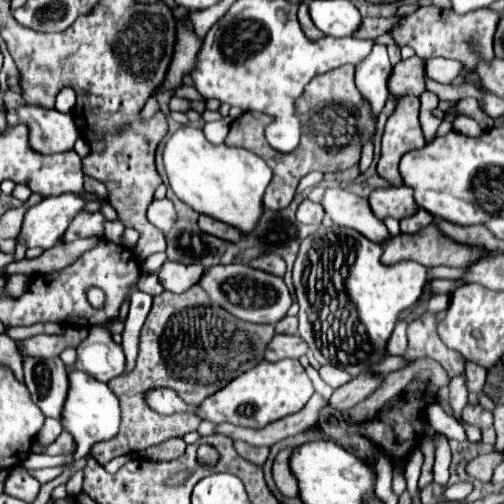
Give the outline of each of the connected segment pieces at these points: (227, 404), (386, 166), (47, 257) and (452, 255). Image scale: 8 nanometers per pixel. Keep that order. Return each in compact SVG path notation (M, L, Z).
M282 359L276 363L260 361L260 365L242 373L218 393L210 395L198 409L194 409L194 413L198 413L202 419L210 419L216 423L228 421L242 427L262 429L272 421L298 413L308 403L312 393L314 385L298 359Z
M406 95L398 97L396 111L388 117L381 139L381 153L378 161L378 175L392 185L402 185L398 173L398 161L404 153L426 145L424 131L418 121L420 99Z
M78 239L72 243L56 243L52 249L44 251L40 257L36 259L22 259L22 261L14 261L10 265L4 267L6 275L14 275L18 273L18 269L24 269L24 275L32 275L32 273L52 273L56 269L68 267L70 261L82 253L88 247L94 247L100 239Z
M434 223L424 227L424 229L420 229L418 233L412 233L412 235L400 233L400 235L388 237L380 245L384 247L384 263L386 265L394 265L398 261L416 261L416 263L420 263L424 267L438 267L438 265L468 267L468 265L472 265L484 253L482 247L470 247L470 245L458 243L458 241L442 235Z

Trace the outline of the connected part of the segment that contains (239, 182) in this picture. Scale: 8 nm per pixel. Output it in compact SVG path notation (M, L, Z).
M182 125L164 145L164 169L172 191L180 201L210 215L218 221L250 233L262 213L262 195L272 179L270 167L252 151L242 147L228 147L226 143L214 145L204 137L202 129Z

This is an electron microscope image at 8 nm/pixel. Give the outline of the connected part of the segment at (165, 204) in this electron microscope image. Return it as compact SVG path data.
M154 199L148 207L148 219L152 225L156 225L162 233L168 233L174 227L176 209L170 199Z

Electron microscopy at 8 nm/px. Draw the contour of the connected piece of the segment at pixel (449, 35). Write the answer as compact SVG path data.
M434 5L430 7L420 7L418 11L414 11L412 15L406 15L402 25L398 29L392 29L390 33L396 39L398 47L412 47L416 51L418 57L422 59L430 59L430 57L446 57L446 59L458 59L460 63L464 63L468 69L476 69L476 57L472 51L472 43L478 41L478 51L480 55L490 61L494 57L494 33L498 27L498 21L502 19L502 13L494 11L494 9L478 9L466 15L458 15L454 11L442 11Z

